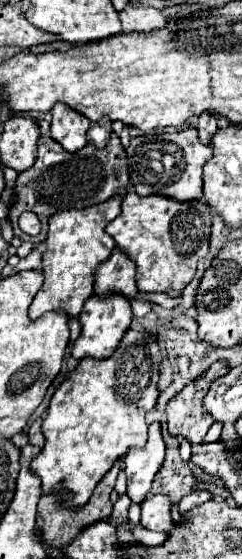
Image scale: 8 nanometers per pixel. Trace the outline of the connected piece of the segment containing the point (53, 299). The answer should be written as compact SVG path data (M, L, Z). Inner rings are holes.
M121 195L111 197L109 201L89 209L59 211L49 217L49 231L45 241L47 249L43 253L45 281L29 307L29 317L33 321L51 311L63 311L69 317L77 317L81 313L85 299L93 295L93 269L101 261L105 261L105 257L109 257L109 253L115 247L115 241L109 233L105 233L105 227L119 213L121 213Z

